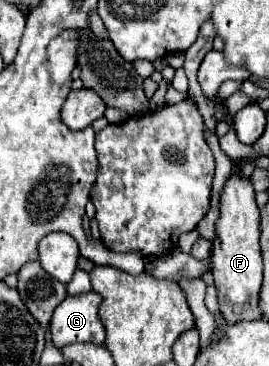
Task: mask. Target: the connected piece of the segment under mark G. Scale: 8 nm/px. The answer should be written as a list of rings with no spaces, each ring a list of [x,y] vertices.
[[[90,291],[78,297],[66,297],[56,307],[50,327],[54,347],[62,349],[72,343],[104,343],[106,331],[98,317],[100,299],[98,293]]]

